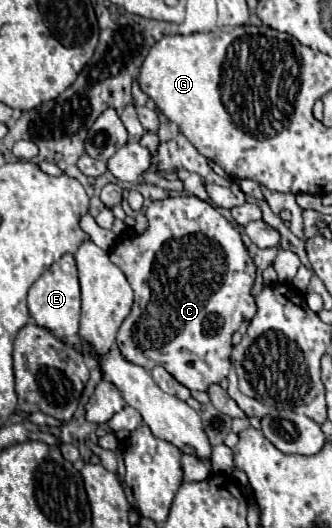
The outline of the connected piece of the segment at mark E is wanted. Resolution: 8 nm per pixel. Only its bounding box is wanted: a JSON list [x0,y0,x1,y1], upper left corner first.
[29,254,89,350]

